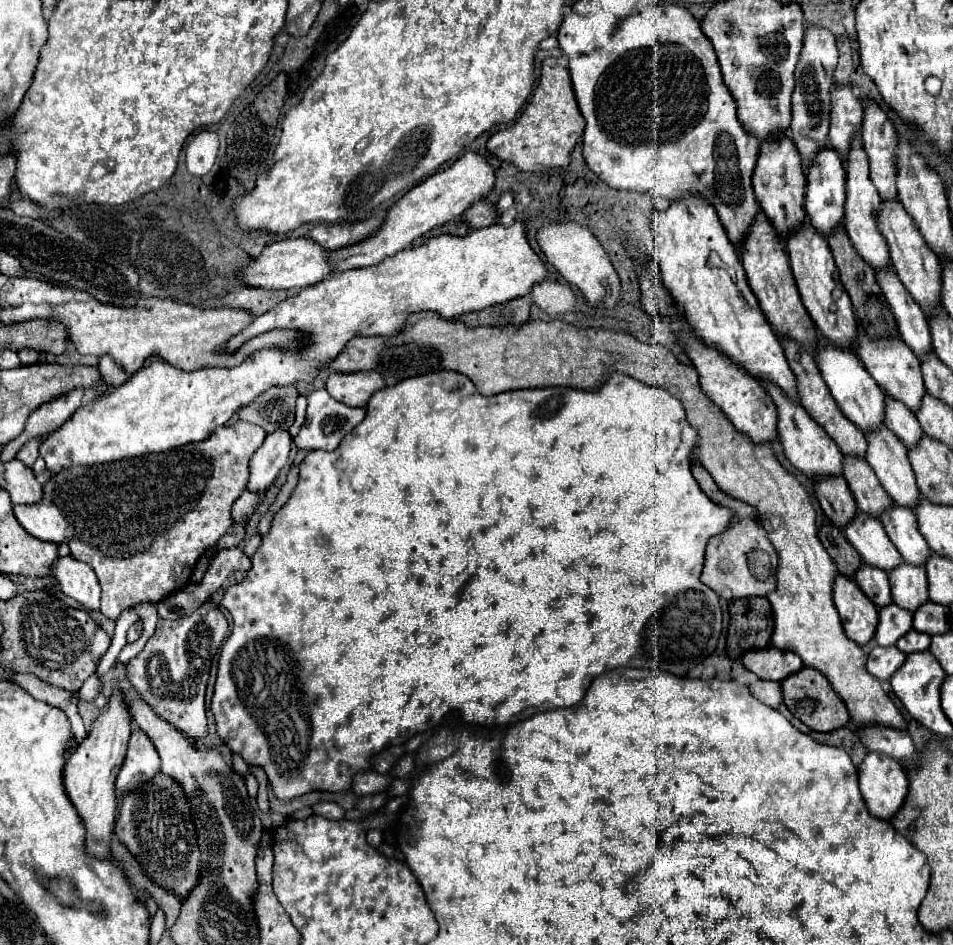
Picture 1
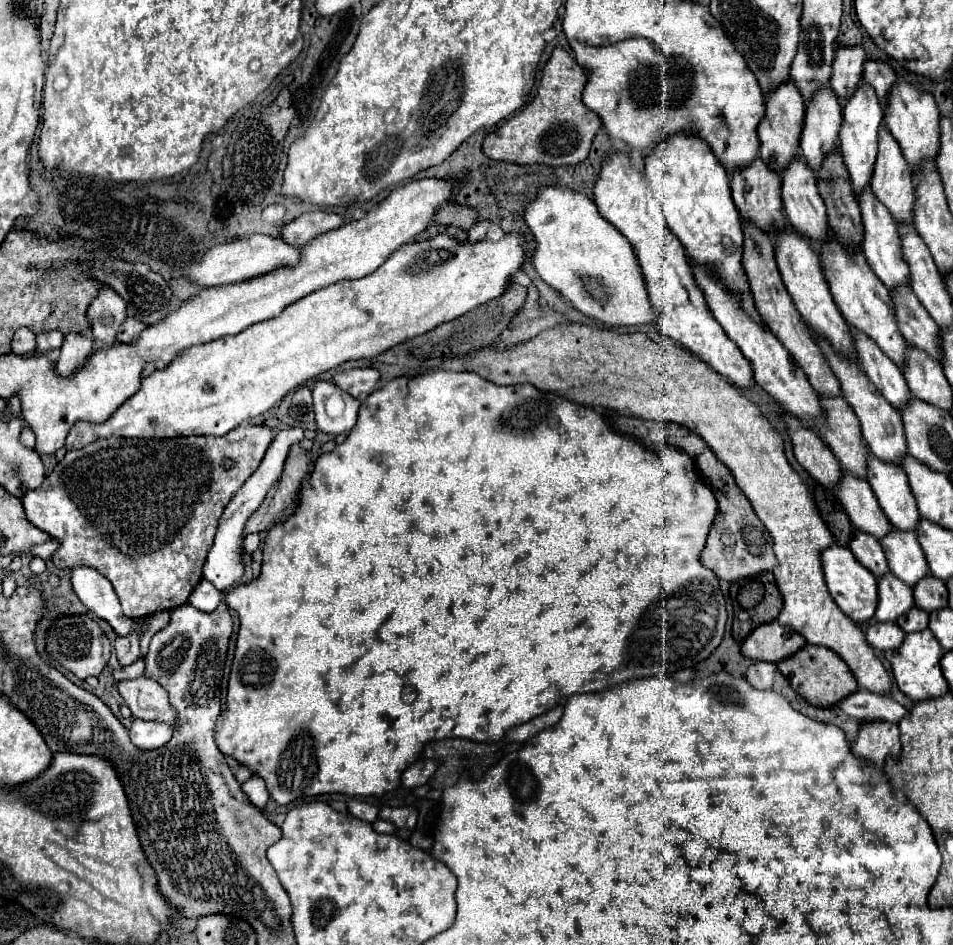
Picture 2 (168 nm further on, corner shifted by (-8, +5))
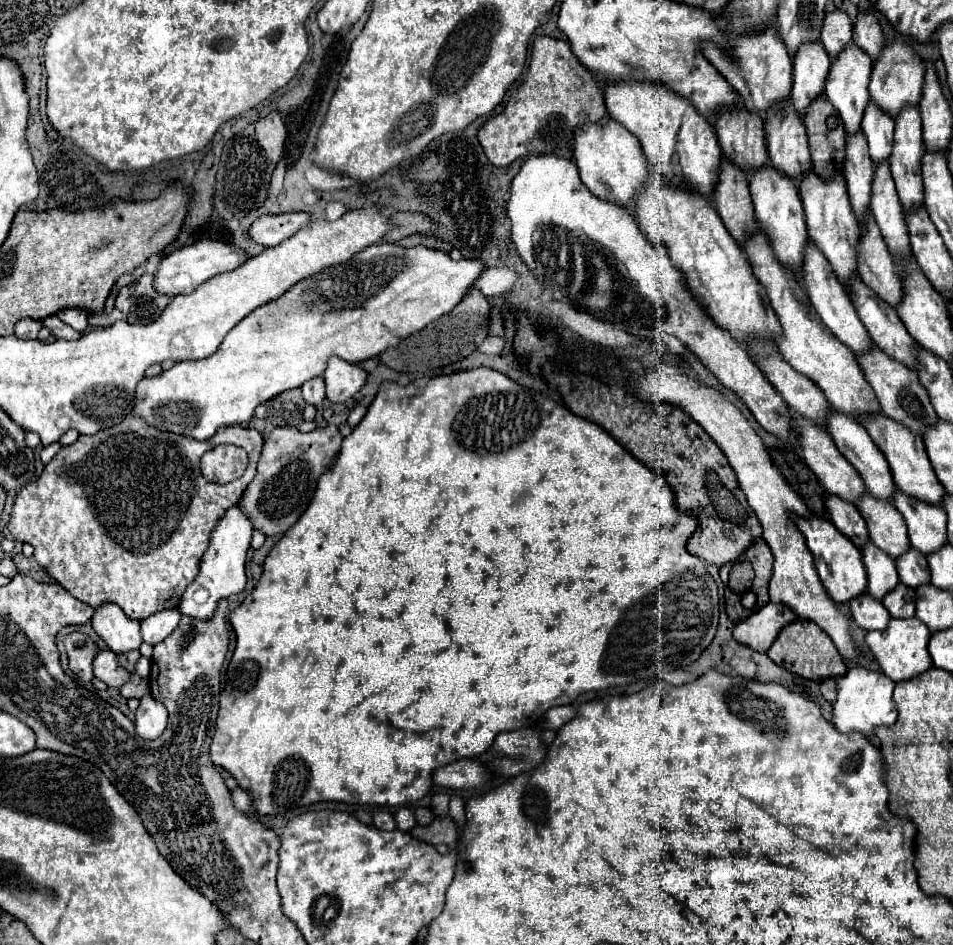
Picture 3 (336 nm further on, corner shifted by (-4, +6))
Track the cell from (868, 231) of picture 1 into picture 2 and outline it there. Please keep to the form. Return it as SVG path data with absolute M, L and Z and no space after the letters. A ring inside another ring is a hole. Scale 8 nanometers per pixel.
M860 81L856 91L846 99L844 107L842 107L842 125L840 125L840 149L842 149L842 155L844 155L844 163L850 171L850 181L852 181L852 187L854 187L854 193L860 195L862 189L870 183L872 179L872 169L874 169L874 161L876 161L876 153L878 153L878 127L882 123L882 107L880 107L880 101L876 97L876 91Z

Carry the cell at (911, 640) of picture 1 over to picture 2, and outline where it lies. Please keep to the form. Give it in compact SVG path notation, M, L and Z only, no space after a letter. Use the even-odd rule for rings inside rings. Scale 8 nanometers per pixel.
M912 607L906 615L900 615L896 621L904 633L912 633L912 631L922 631L928 627L928 613L920 611L918 607Z

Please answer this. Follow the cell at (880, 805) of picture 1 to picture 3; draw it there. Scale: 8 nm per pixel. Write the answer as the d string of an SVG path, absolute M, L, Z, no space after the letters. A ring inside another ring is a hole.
M854 666L848 670L844 678L836 678L838 698L834 702L834 726L842 734L860 732L864 736L872 736L880 726L894 726L896 710L892 706L892 690L894 682L878 672L870 672L862 666Z

